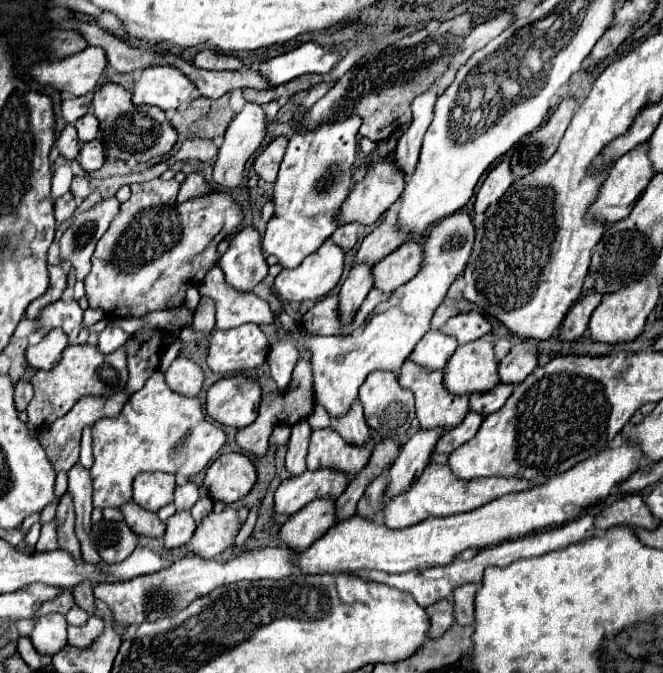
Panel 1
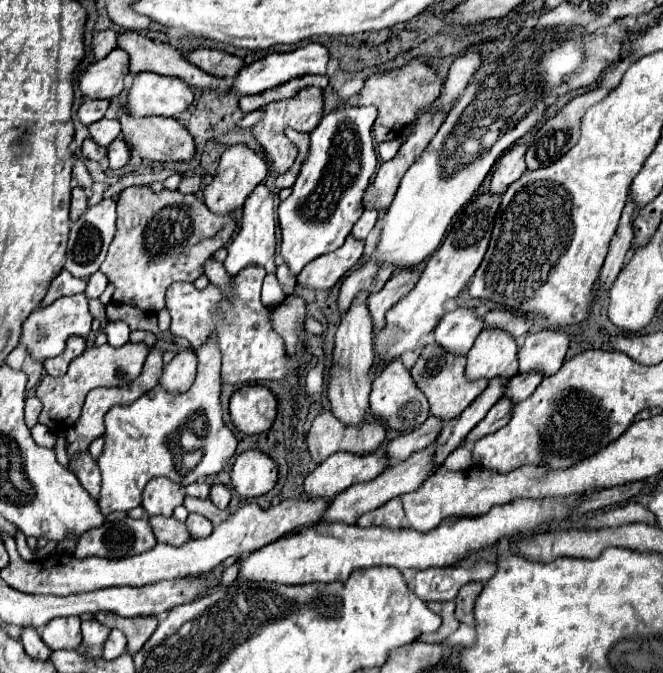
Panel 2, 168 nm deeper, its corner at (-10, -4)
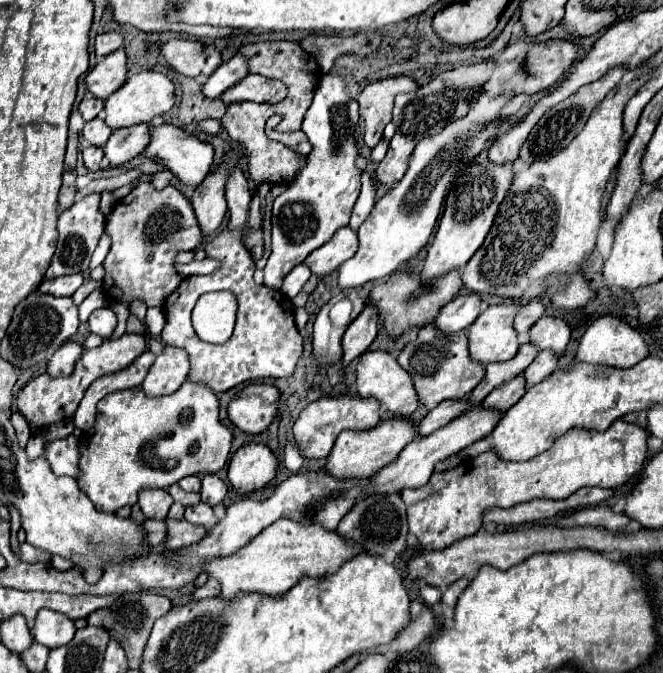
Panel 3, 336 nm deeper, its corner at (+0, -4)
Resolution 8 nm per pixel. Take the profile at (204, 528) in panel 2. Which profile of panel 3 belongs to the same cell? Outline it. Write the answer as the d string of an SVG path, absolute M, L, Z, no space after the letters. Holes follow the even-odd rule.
M198 502L194 506L188 506L184 518L192 524L200 524L200 526L206 526L206 528L212 528L218 522L214 512L212 512L212 506L206 504L206 502Z

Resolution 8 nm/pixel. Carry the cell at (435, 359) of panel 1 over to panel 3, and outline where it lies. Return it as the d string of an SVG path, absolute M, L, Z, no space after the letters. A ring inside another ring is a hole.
M460 294L456 300L446 304L440 314L434 320L434 326L446 332L458 332L466 330L482 312L480 310L480 296L478 294Z

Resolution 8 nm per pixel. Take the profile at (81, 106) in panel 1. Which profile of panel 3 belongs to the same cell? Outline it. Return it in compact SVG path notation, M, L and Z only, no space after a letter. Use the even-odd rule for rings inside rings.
M84 98L78 108L80 108L84 120L88 122L88 120L92 120L92 118L96 118L96 116L100 114L100 110L104 108L104 100L98 100L98 98Z

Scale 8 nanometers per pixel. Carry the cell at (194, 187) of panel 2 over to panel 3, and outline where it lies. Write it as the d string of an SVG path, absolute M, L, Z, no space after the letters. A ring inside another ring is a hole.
M162 170L162 172L152 174L150 184L152 184L156 190L162 190L162 188L166 188L166 186L170 184L170 180L172 180L172 172L170 172L170 170Z

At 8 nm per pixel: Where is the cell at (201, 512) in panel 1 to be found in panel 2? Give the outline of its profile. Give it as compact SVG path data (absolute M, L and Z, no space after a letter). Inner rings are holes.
M216 484L216 486L212 486L212 490L210 490L210 500L212 500L220 510L224 510L224 508L228 506L228 502L230 502L230 490L228 490L226 486Z

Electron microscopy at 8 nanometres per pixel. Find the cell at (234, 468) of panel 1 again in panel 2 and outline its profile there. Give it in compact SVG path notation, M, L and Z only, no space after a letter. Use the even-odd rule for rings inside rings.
M246 450L236 458L230 478L234 490L242 498L256 498L274 488L278 470L274 460L264 452Z

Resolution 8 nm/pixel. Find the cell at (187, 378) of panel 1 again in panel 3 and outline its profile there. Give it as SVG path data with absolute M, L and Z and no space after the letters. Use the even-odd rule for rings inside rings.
M164 346L162 354L156 356L156 362L152 364L148 376L142 382L142 390L146 396L162 396L162 394L174 394L182 382L188 376L188 356L186 350Z

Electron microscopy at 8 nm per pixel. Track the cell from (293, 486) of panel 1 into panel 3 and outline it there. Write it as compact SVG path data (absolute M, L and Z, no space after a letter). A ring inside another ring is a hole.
M388 418L370 430L358 430L358 432L344 430L338 436L338 440L328 456L326 470L338 478L370 478L380 468L394 462L398 458L398 454L402 452L402 448L414 440L414 436L416 436L414 428L416 428L416 424L410 420Z

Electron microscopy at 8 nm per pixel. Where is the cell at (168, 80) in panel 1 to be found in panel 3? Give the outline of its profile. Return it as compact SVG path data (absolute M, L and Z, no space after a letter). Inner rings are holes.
M144 70L144 72L138 72L138 74L130 76L128 82L106 100L106 106L104 106L106 120L104 122L112 130L126 128L126 126L136 126L136 124L152 122L154 118L168 112L172 106L174 106L174 84L162 72Z

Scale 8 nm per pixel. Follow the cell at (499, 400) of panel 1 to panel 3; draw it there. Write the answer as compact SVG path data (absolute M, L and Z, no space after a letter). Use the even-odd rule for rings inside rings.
M542 350L536 360L526 368L526 384L534 386L550 376L558 368L558 354L554 350Z

